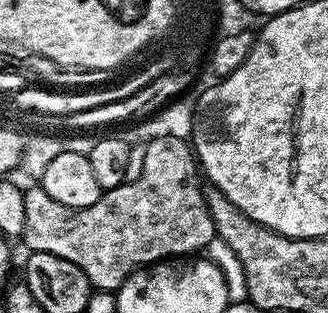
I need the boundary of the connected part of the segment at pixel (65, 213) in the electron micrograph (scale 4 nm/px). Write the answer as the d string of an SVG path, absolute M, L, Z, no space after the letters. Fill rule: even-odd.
M157 137L149 140L142 151L143 163L141 159L139 178L131 182L125 181L112 191L102 192L97 202L88 207L61 205L61 201L53 201L53 197L45 193L42 185L26 188L23 191L25 229L21 236L21 243L27 246L26 250L65 257L65 261L73 261L73 265L82 268L96 292L115 293L134 271L144 265L175 257L171 255L191 255L202 247L203 250L210 248L211 242L217 238L215 222L207 207L204 188L199 188L200 176L197 174L197 163L193 158L190 142L181 137ZM127 223L131 223L131 239L127 239Z

